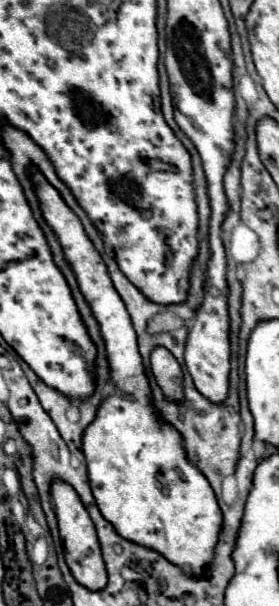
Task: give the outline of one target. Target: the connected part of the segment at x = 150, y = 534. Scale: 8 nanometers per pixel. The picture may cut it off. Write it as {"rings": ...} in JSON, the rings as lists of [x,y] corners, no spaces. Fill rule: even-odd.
{"rings":[[[36,172],[32,180],[36,184],[42,214],[56,232],[64,256],[76,274],[78,286],[100,324],[110,362],[110,380],[116,384],[116,394],[100,404],[96,420],[86,428],[82,438],[96,506],[122,538],[164,554],[174,566],[184,570],[188,566],[198,578],[204,574],[204,566],[212,562],[222,530],[222,510],[216,502],[216,494],[204,474],[186,460],[180,434],[170,424],[160,422],[154,414],[130,316],[110,282],[106,264],[88,240],[78,216],[64,204],[60,194],[42,174]]]}

